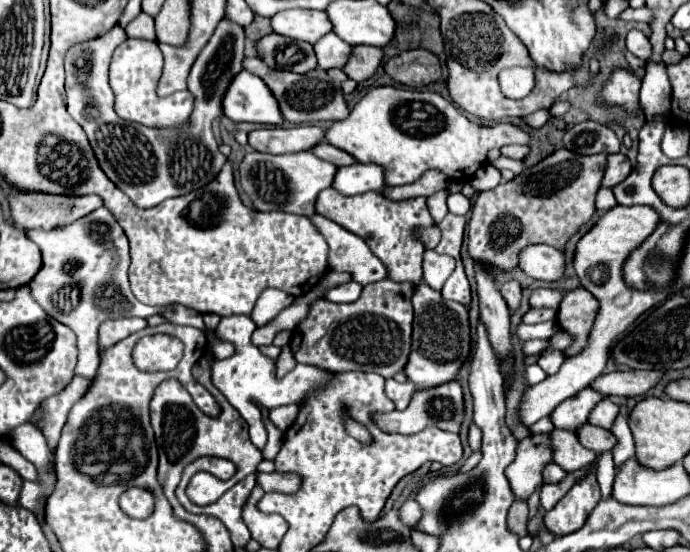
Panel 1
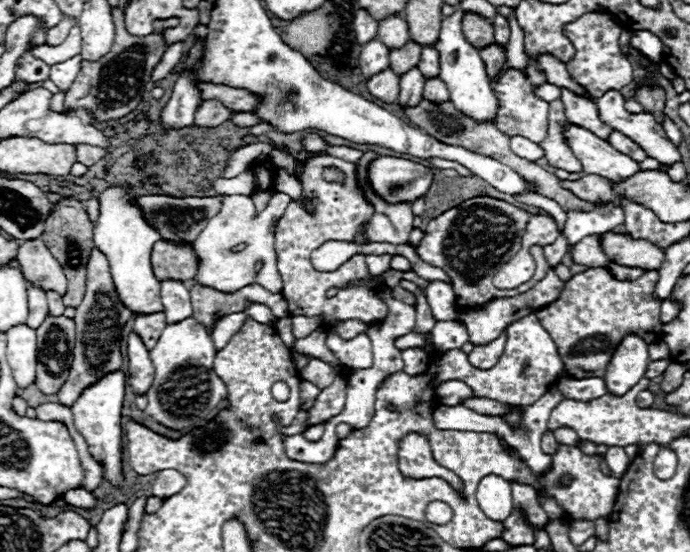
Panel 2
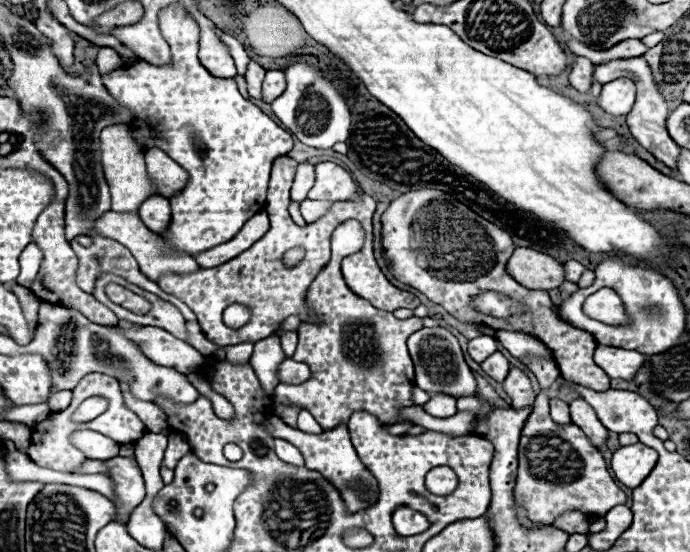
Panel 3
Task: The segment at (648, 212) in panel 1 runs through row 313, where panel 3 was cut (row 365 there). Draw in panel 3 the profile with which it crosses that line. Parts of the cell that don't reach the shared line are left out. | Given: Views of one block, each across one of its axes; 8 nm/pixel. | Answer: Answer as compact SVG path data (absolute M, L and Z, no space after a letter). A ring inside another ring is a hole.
M598 346L594 352L594 362L610 376L620 380L632 380L636 372L644 366L646 356L632 350L620 350L610 346Z

